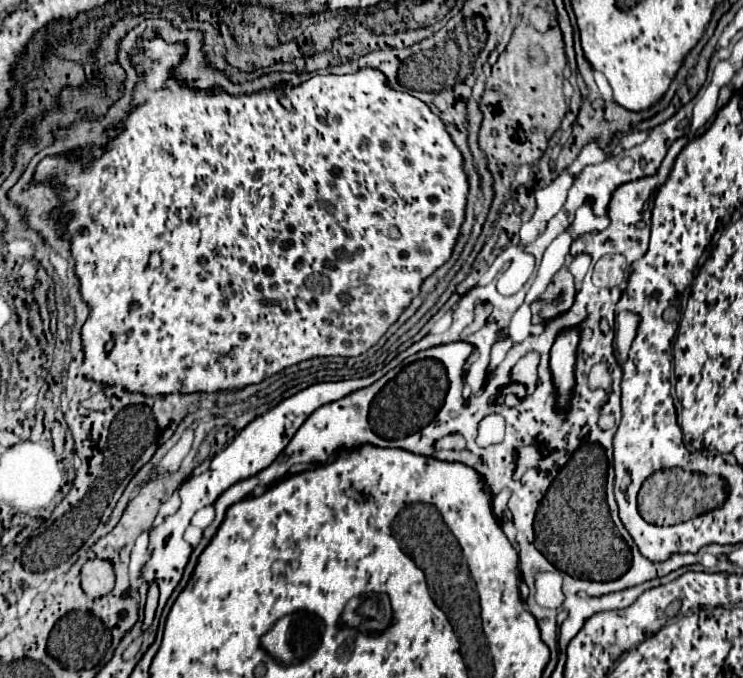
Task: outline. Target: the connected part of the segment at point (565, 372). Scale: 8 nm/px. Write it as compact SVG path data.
M578 330L562 332L550 352L550 368L554 374L554 384L558 390L558 404L568 404L574 386L574 364L576 364L576 346Z

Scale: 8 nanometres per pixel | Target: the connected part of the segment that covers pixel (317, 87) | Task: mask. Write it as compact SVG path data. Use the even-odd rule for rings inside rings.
M146 32L138 40L138 52L130 54L130 62L140 78L134 86L132 110L124 120L124 130L110 138L104 154L98 158L84 158L82 162L64 154L46 156L38 162L32 178L32 182L50 186L58 184L62 192L62 204L52 212L66 218L62 236L70 242L80 296L90 306L90 316L80 330L86 380L96 380L104 386L122 386L126 392L140 392L144 396L218 390L236 392L302 360L318 356L350 358L364 354L410 306L418 296L422 282L452 256L460 236L466 212L468 178L464 170L458 170L462 168L462 154L452 144L452 138L448 138L444 122L428 108L428 104L416 100L416 96L392 88L388 78L376 68L360 68L342 76L316 74L298 86L284 82L280 88L230 96L222 88L194 90L182 86L174 78L174 70L184 56L184 44L166 42L164 38ZM154 250L160 252L162 264L158 270L148 270L148 256ZM112 336L114 348L106 352L104 346Z

